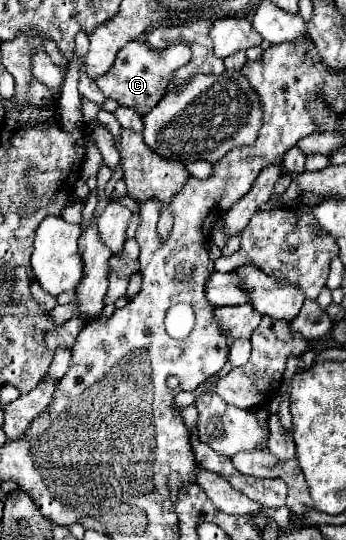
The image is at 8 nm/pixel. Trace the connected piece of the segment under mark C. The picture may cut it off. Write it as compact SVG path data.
M128 42L118 52L118 58L112 70L94 82L106 98L112 98L120 106L134 108L136 112L140 112L140 116L146 116L164 96L164 88L170 82L174 70L184 66L188 60L190 60L190 48L184 42L172 44L166 52L154 52L144 42Z

